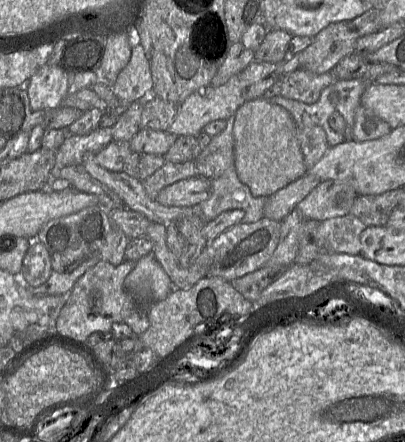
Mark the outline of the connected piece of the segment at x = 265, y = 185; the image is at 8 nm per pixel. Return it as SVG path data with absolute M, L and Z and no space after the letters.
M262 97L244 102L234 115L235 168L253 196L269 197L307 173L297 127L286 109Z

